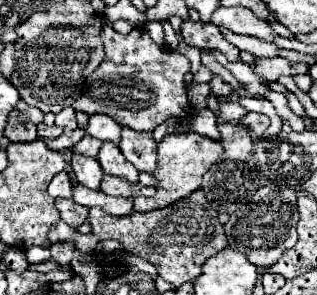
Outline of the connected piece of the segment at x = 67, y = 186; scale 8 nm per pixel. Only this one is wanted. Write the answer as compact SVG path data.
M65 171L57 173L51 183L49 183L49 195L55 199L55 197L71 197L73 195L73 187L71 187L71 181L69 181L69 175Z

